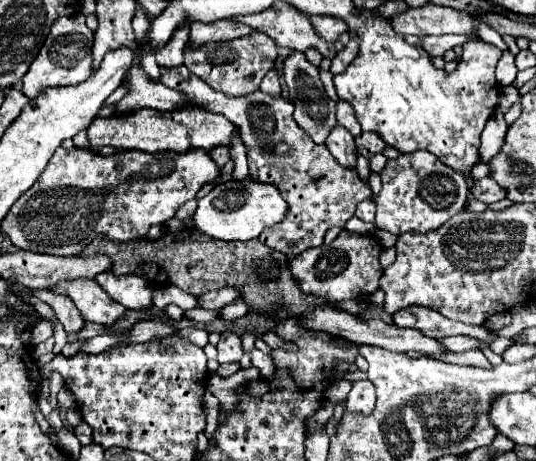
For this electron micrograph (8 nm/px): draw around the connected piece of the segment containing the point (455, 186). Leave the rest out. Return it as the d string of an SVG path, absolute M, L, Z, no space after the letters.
M419 150L411 154L401 154L397 160L387 160L385 168L381 170L381 180L383 188L375 196L377 204L375 226L397 236L405 232L427 234L429 230L437 230L449 218L461 212L467 204L467 194L469 194L467 178L463 174L457 174L457 170L453 170L451 166L445 166L431 152Z

